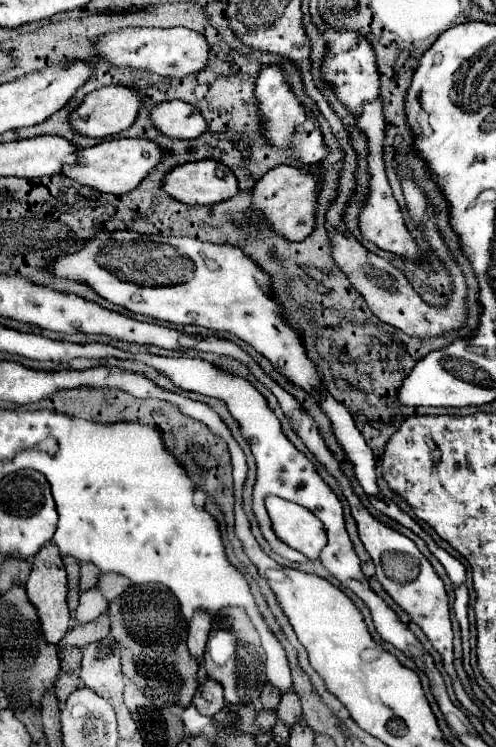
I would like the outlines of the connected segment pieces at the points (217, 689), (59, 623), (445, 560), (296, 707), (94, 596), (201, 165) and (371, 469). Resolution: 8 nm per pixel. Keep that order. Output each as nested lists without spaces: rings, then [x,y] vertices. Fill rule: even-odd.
[[[207,680],[203,686],[199,686],[193,702],[191,702],[203,716],[213,716],[215,712],[219,712],[225,702],[223,702],[223,688],[213,682],[213,680]]]
[[[45,544],[33,558],[33,564],[31,564],[31,574],[27,578],[27,584],[25,584],[25,590],[27,590],[27,596],[29,596],[29,602],[35,606],[37,610],[37,616],[41,620],[41,630],[43,630],[43,636],[49,644],[57,644],[69,630],[69,620],[71,620],[71,614],[69,614],[69,606],[67,606],[67,574],[65,574],[65,566],[63,566],[63,560],[59,556],[59,548],[55,548],[55,544]]]
[[[429,540],[429,550],[431,550],[433,556],[443,564],[443,568],[447,570],[451,582],[453,582],[455,586],[461,586],[461,584],[463,584],[463,564],[461,564],[459,560],[455,560],[453,556],[449,556],[443,548],[435,546],[431,540]]]
[[[289,690],[281,696],[281,704],[277,708],[277,718],[289,728],[293,728],[295,724],[301,722],[301,704],[293,690]]]
[[[91,588],[81,594],[79,606],[75,610],[75,624],[87,624],[95,618],[99,618],[107,610],[109,602],[103,598],[103,594],[97,588]]]
[[[199,160],[199,162],[187,162],[187,164],[181,164],[181,166],[175,166],[173,170],[169,170],[165,174],[163,190],[171,198],[175,198],[177,202],[183,202],[183,204],[189,204],[189,206],[223,202],[223,200],[229,200],[231,196],[235,196],[239,192],[233,172],[225,164],[219,164],[215,160]],[[219,172],[223,172],[223,176],[219,176]]]
[[[325,398],[321,402],[323,412],[329,416],[331,420],[331,428],[333,434],[339,442],[339,446],[345,452],[345,458],[353,464],[353,472],[355,478],[359,482],[359,486],[369,492],[369,490],[379,490],[375,484],[375,462],[373,462],[373,452],[371,448],[365,444],[361,432],[357,430],[349,410],[335,402],[333,398]]]

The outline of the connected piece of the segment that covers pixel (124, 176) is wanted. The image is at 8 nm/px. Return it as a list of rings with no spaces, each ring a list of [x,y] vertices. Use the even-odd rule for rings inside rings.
[[[115,138],[105,140],[93,148],[79,150],[75,164],[63,164],[61,174],[69,180],[79,182],[81,186],[89,186],[103,194],[125,194],[139,186],[139,182],[149,174],[149,170],[159,164],[163,152],[157,144],[143,138]]]

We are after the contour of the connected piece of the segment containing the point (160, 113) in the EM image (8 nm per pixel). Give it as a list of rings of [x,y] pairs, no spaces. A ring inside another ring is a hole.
[[[161,102],[151,108],[151,124],[171,140],[191,140],[205,132],[203,116],[187,102]]]

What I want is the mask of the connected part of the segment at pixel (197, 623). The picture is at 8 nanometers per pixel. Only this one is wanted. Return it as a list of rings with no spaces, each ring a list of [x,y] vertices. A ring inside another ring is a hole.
[[[195,612],[189,624],[189,640],[187,640],[189,652],[195,660],[201,660],[205,654],[209,632],[211,632],[211,618],[205,612]]]

